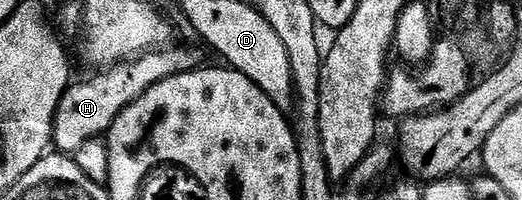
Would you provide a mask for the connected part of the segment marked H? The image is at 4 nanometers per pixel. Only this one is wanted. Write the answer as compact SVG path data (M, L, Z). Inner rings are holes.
M175 44L170 48L150 50L148 54L141 54L137 58L119 62L116 66L100 69L92 73L95 75L88 82L72 81L61 96L61 104L55 113L54 149L68 156L74 155L75 150L81 148L81 144L85 144L85 140L106 135L113 120L121 116L124 108L133 104L133 100L141 97L146 90L153 88L153 84L169 76L200 69L203 65L201 51Z

